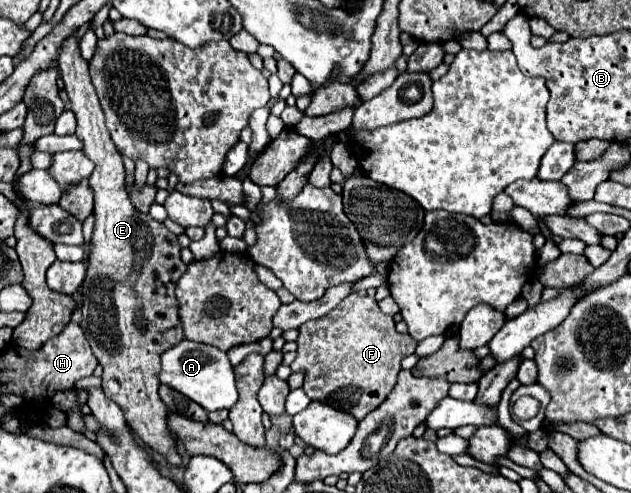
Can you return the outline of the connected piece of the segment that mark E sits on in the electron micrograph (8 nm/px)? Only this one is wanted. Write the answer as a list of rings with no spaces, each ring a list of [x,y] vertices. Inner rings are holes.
[[[71,37],[67,45],[63,45],[63,57],[59,57],[61,79],[65,83],[65,91],[69,93],[71,111],[77,117],[77,131],[75,135],[83,141],[83,151],[91,161],[95,161],[95,171],[89,175],[91,189],[95,193],[95,231],[91,239],[91,257],[87,259],[87,277],[81,285],[83,293],[83,307],[81,307],[81,329],[85,339],[89,341],[97,361],[103,367],[103,391],[109,399],[113,399],[123,415],[127,425],[133,433],[155,453],[161,453],[169,465],[181,467],[181,455],[177,453],[175,439],[167,427],[169,409],[161,401],[157,387],[159,387],[159,369],[161,369],[161,355],[179,345],[185,335],[179,319],[179,303],[175,299],[175,283],[185,273],[187,265],[181,261],[181,245],[177,235],[173,235],[161,221],[155,221],[149,215],[135,211],[125,191],[125,169],[115,143],[109,137],[105,127],[105,117],[95,93],[95,87],[89,77],[89,63],[79,55],[79,39]]]

